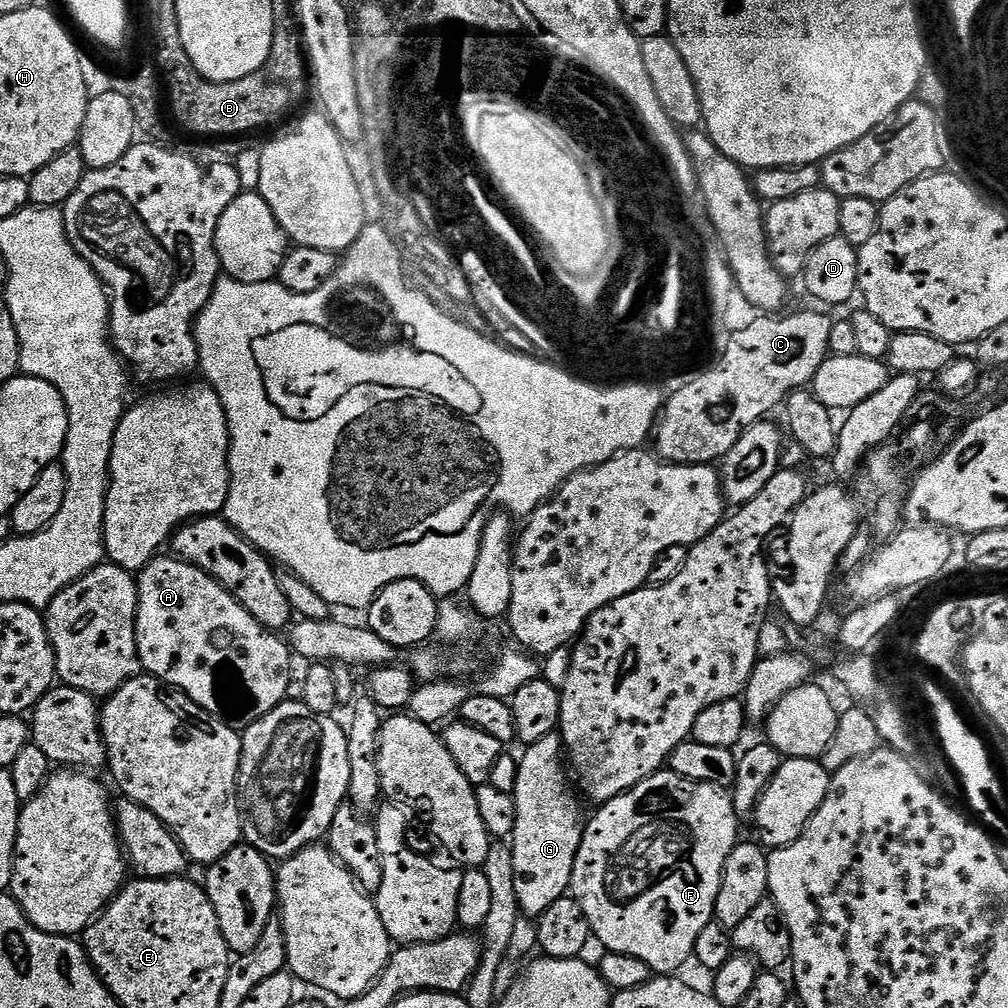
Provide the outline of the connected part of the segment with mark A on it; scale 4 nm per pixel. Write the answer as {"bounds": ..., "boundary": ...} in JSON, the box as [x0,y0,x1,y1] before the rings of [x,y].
{"bounds":[136,555,292,730],"boundary":[[[157,555],[156,559],[150,561],[138,574],[140,601],[136,607],[136,645],[138,646],[143,671],[149,676],[156,676],[164,684],[182,690],[198,706],[202,706],[210,714],[214,714],[222,720],[229,721],[233,728],[237,730],[249,728],[254,722],[258,722],[266,714],[270,714],[270,710],[274,710],[279,704],[285,703],[288,695],[288,683],[290,682],[292,652],[281,637],[280,640],[276,637],[279,635],[273,629],[262,627],[209,572],[203,572],[197,564],[189,564],[187,560],[181,560],[175,555],[164,555]]]}

